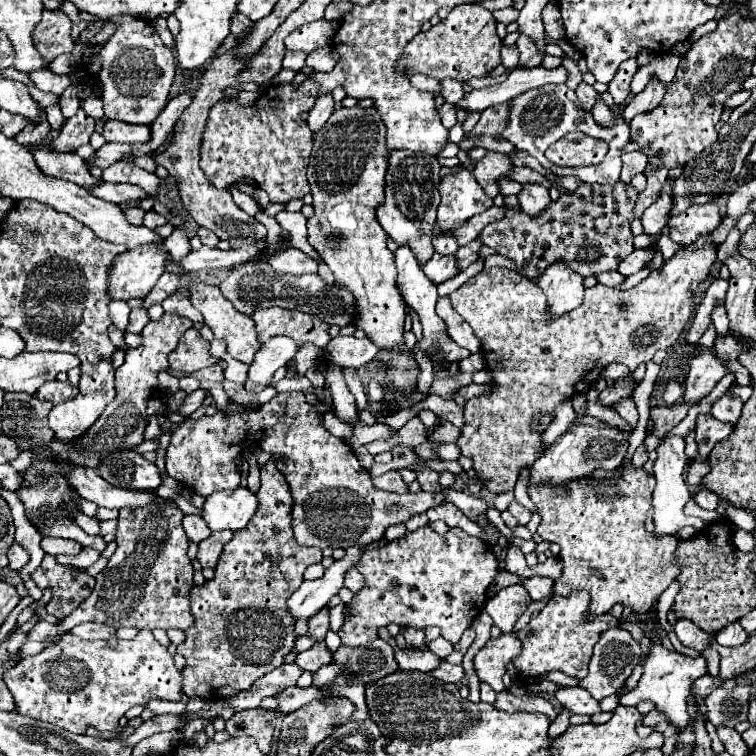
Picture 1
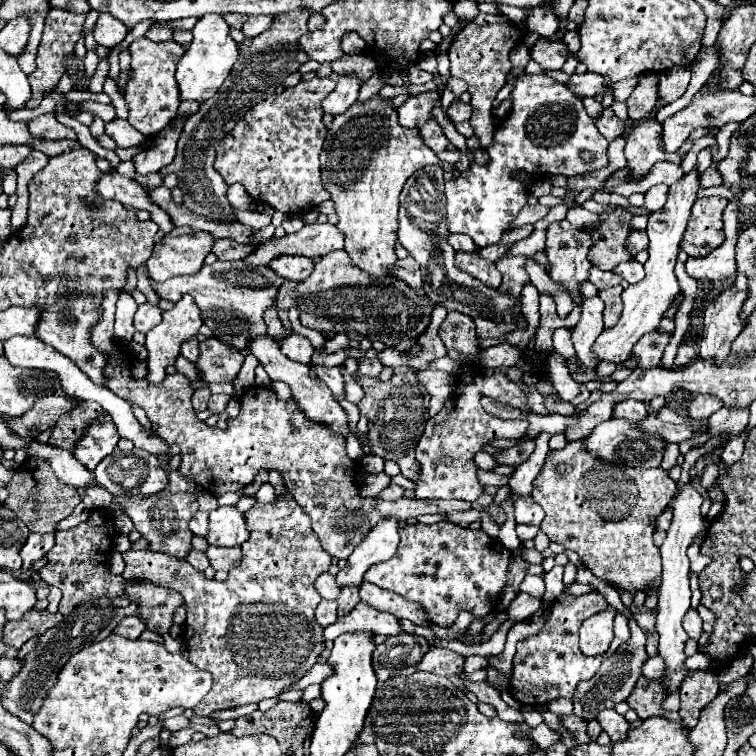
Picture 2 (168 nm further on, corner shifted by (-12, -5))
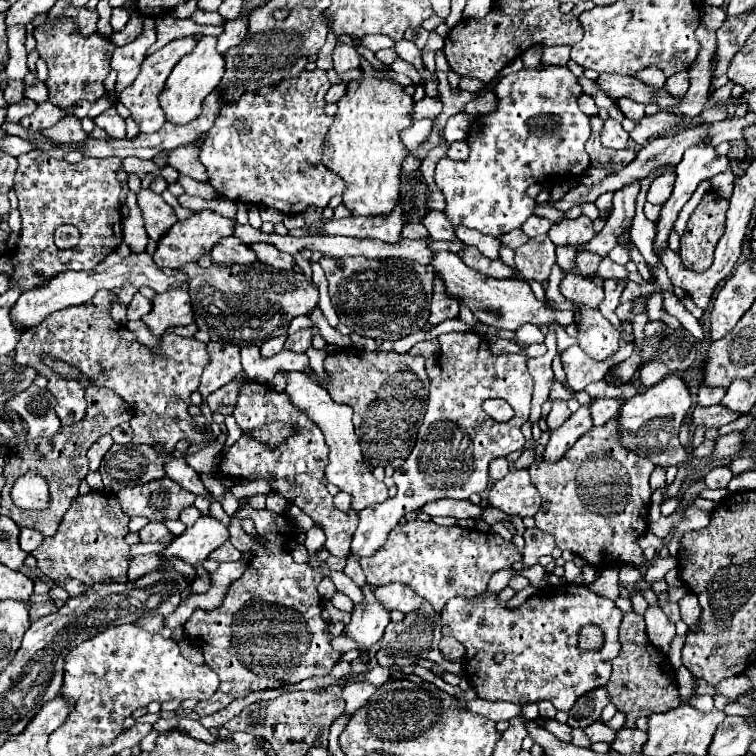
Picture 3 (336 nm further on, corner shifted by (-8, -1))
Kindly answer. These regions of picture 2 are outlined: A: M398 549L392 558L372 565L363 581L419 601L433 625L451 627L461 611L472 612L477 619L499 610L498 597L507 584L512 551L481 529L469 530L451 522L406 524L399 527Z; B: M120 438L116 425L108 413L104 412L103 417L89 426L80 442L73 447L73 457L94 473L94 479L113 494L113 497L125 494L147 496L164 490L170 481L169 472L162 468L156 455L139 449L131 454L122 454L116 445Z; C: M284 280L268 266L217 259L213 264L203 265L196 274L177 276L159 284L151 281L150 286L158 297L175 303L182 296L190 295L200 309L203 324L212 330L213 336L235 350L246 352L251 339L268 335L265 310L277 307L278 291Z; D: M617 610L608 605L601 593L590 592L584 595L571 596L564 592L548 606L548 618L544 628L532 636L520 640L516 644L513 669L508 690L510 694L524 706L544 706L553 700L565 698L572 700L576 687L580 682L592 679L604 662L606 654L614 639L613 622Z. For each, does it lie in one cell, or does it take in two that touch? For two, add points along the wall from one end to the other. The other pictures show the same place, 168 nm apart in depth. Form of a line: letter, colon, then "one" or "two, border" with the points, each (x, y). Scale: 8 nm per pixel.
A: one
B: two, border (116, 448), (94, 468), (93, 472)
C: one
D: two, border (609, 607), (594, 613), (578, 628), (578, 647), (582, 652), (586, 655), (605, 654)

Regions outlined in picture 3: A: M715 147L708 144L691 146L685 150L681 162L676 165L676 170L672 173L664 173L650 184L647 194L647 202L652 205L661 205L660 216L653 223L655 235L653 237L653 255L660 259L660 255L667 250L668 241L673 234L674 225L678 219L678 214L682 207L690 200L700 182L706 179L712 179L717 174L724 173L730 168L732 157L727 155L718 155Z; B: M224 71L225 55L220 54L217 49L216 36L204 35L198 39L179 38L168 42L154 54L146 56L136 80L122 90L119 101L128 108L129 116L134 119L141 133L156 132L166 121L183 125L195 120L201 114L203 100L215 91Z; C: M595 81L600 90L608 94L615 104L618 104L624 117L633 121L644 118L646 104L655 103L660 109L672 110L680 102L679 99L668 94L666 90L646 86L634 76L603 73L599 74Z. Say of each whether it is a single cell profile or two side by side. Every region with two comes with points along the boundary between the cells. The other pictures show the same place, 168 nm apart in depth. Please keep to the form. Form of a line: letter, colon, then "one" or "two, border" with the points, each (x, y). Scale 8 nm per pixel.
A: two, border (675, 171), (671, 192), (660, 204)
B: two, border (197, 39), (192, 48), (173, 66), (159, 93), (159, 103), (167, 120)
C: two, border (614, 102), (625, 96), (636, 101), (642, 101), (645, 104)

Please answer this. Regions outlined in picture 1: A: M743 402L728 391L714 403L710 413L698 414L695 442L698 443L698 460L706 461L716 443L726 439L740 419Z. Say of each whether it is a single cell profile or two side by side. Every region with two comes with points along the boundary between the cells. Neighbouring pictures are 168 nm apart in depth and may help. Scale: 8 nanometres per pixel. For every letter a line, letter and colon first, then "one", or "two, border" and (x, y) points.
A: two, border (710, 414), (720, 421), (728, 422), (732, 426)

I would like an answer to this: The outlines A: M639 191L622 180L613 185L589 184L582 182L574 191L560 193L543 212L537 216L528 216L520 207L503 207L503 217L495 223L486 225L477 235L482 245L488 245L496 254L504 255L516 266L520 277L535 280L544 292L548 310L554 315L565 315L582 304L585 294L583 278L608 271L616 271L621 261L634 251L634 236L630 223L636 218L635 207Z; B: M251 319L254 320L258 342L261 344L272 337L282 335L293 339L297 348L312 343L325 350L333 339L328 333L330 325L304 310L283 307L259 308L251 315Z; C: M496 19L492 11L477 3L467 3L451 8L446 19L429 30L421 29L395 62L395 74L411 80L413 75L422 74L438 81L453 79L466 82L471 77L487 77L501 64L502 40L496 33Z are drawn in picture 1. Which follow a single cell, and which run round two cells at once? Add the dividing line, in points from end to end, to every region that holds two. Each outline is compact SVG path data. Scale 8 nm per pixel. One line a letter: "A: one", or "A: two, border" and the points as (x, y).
A: two, border (583, 277), (562, 261), (553, 261), (534, 279)
B: one
C: one

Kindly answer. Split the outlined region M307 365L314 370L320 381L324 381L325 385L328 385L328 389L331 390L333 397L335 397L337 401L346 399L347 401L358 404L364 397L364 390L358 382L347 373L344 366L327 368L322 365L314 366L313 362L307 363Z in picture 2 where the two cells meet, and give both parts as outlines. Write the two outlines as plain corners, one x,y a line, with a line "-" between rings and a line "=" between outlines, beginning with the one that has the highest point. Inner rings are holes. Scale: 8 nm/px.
313,362
307,363
307,365
314,370
320,381
324,381
325,385
328,385
328,389
331,390
333,397
337,401
343,401
345,399
345,381
342,377
341,367
334,366
333,368
327,368
322,365
314,366
=
341,366
341,373
343,380
345,381
344,387
345,387
345,399
347,401
350,401
352,403
358,404
360,400
364,397
364,390
362,387
356,382
355,379
350,376
344,366

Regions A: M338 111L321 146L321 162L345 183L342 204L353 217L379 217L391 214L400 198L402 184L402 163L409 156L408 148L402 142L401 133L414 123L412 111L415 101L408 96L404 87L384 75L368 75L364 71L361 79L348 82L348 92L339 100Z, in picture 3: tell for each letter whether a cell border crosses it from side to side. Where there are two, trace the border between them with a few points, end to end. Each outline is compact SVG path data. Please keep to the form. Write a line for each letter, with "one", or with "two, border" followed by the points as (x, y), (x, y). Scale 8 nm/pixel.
A: one

